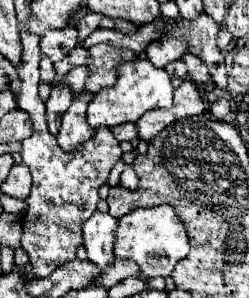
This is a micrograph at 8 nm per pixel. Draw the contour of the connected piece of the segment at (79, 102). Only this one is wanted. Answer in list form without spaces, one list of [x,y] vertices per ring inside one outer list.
[[[80,92],[72,100],[70,108],[64,112],[60,132],[56,134],[58,144],[62,148],[72,150],[78,142],[84,142],[84,140],[88,140],[88,136],[92,136],[92,128],[86,122],[86,106],[92,98],[94,98],[92,92]]]

